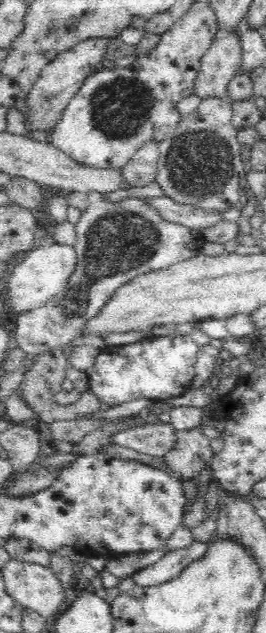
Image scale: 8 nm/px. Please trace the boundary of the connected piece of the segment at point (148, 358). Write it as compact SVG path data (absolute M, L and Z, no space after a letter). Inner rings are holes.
M189 335L153 336L127 345L106 346L85 370L88 389L101 403L110 406L142 397L152 400L179 397L196 376L198 347Z

